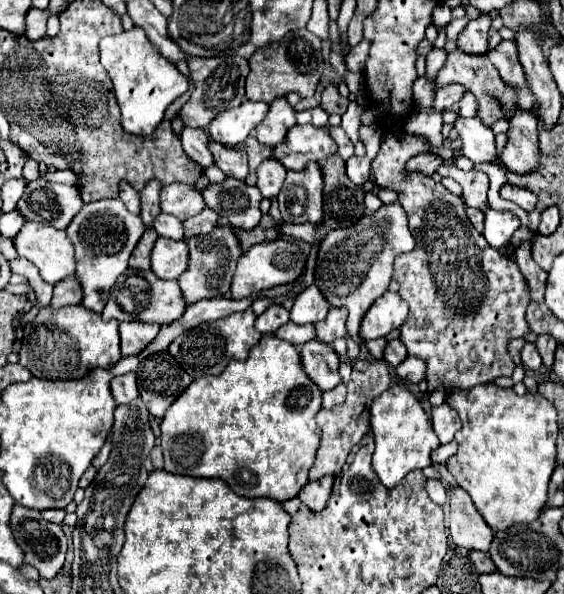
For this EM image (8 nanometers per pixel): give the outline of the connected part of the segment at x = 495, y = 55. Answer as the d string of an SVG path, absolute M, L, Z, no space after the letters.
M503 40L497 48L489 50L487 56L495 64L495 68L499 70L499 76L505 82L505 86L509 86L515 92L515 110L531 110L535 96L531 94L531 90L527 86L523 66L517 58L515 42Z

